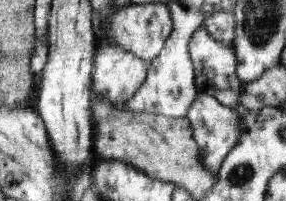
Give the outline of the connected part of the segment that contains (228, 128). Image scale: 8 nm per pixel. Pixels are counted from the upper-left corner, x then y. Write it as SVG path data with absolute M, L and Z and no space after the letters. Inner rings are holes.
M197 94L186 114L186 119L192 124L193 140L201 151L200 159L207 174L217 175L223 161L235 148L240 135L240 114L237 109L230 109L219 104L209 94Z

